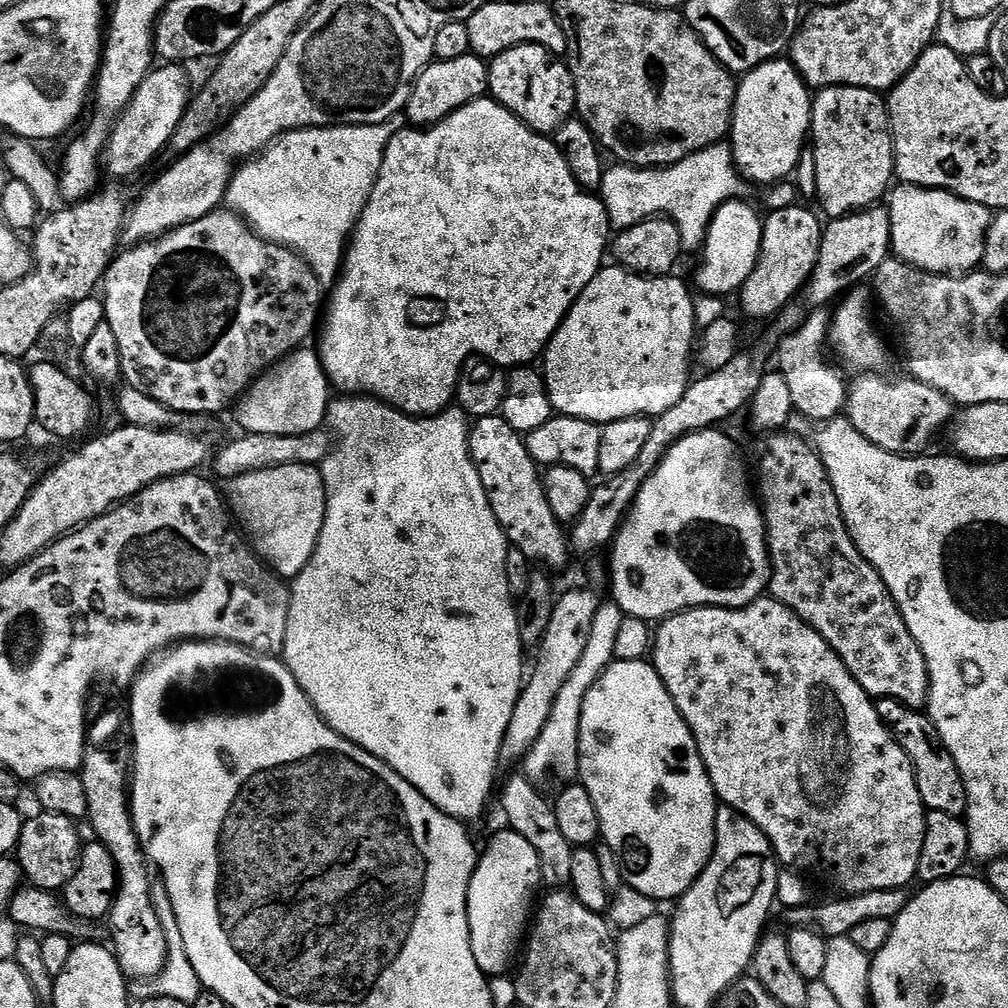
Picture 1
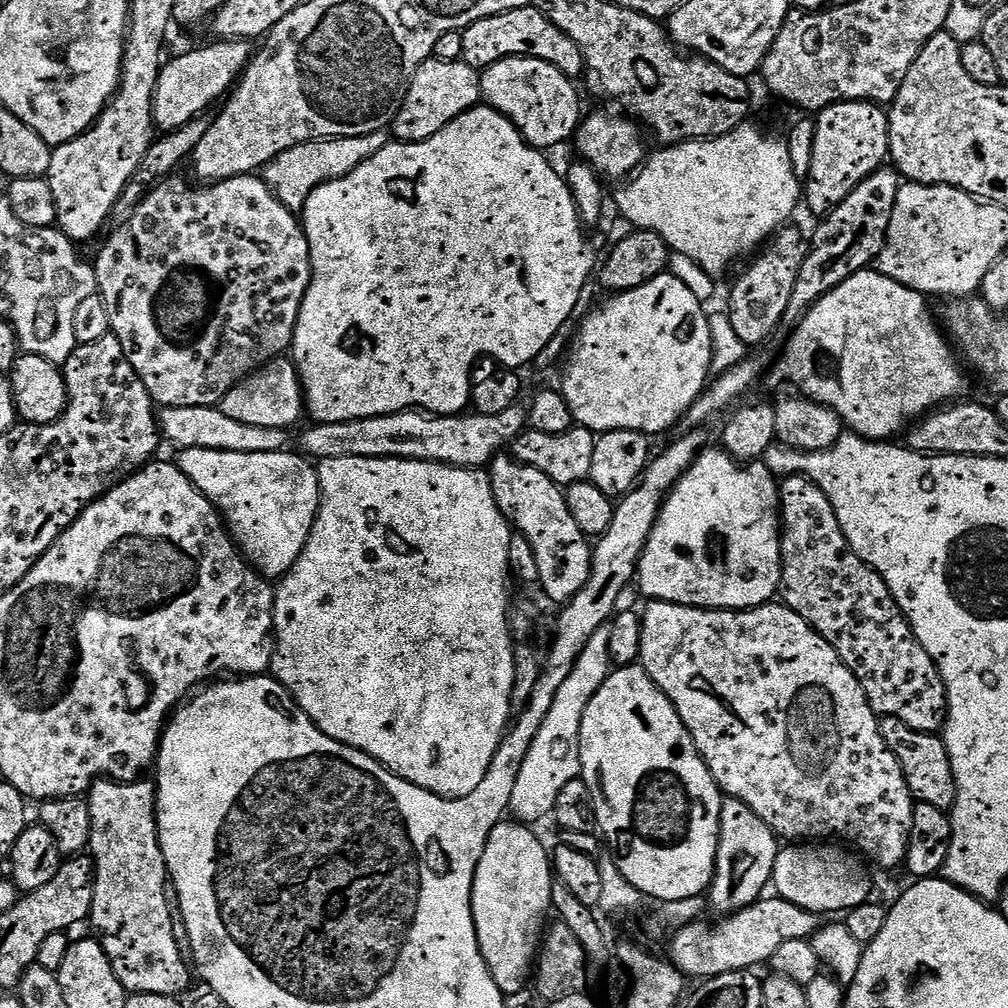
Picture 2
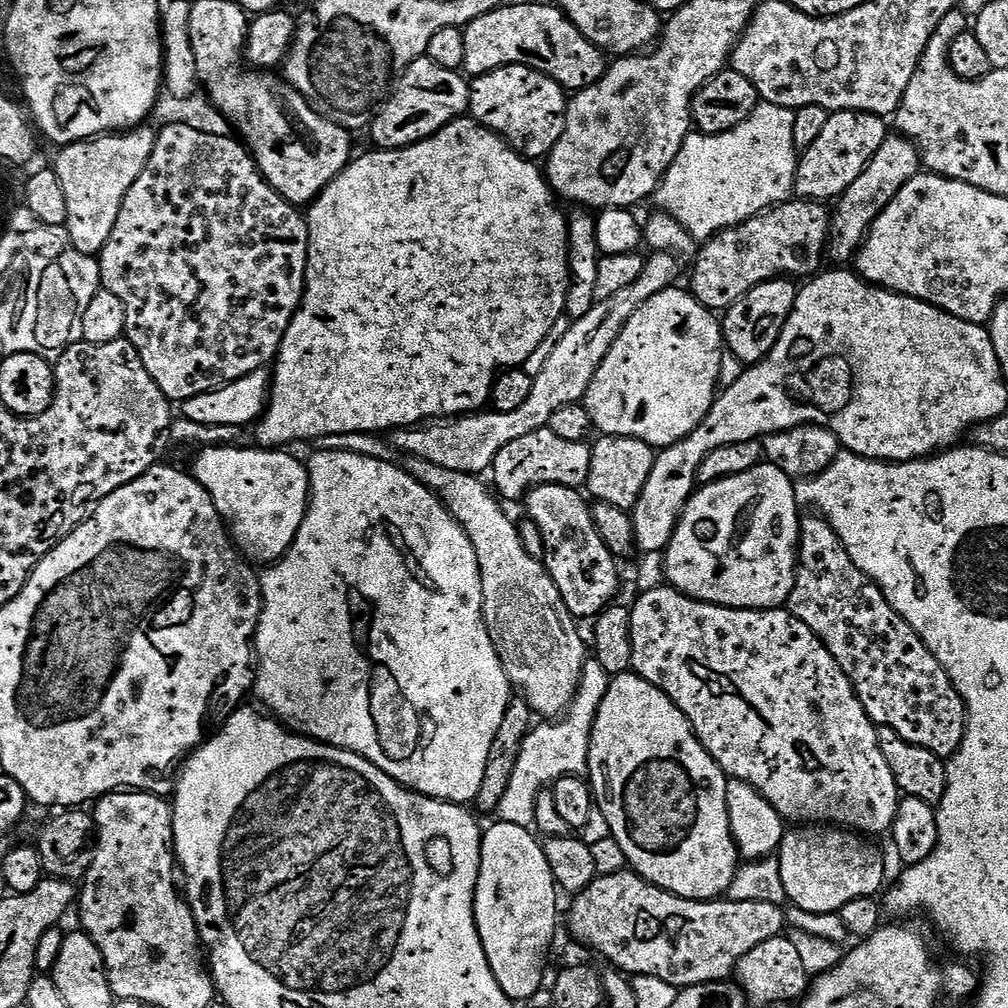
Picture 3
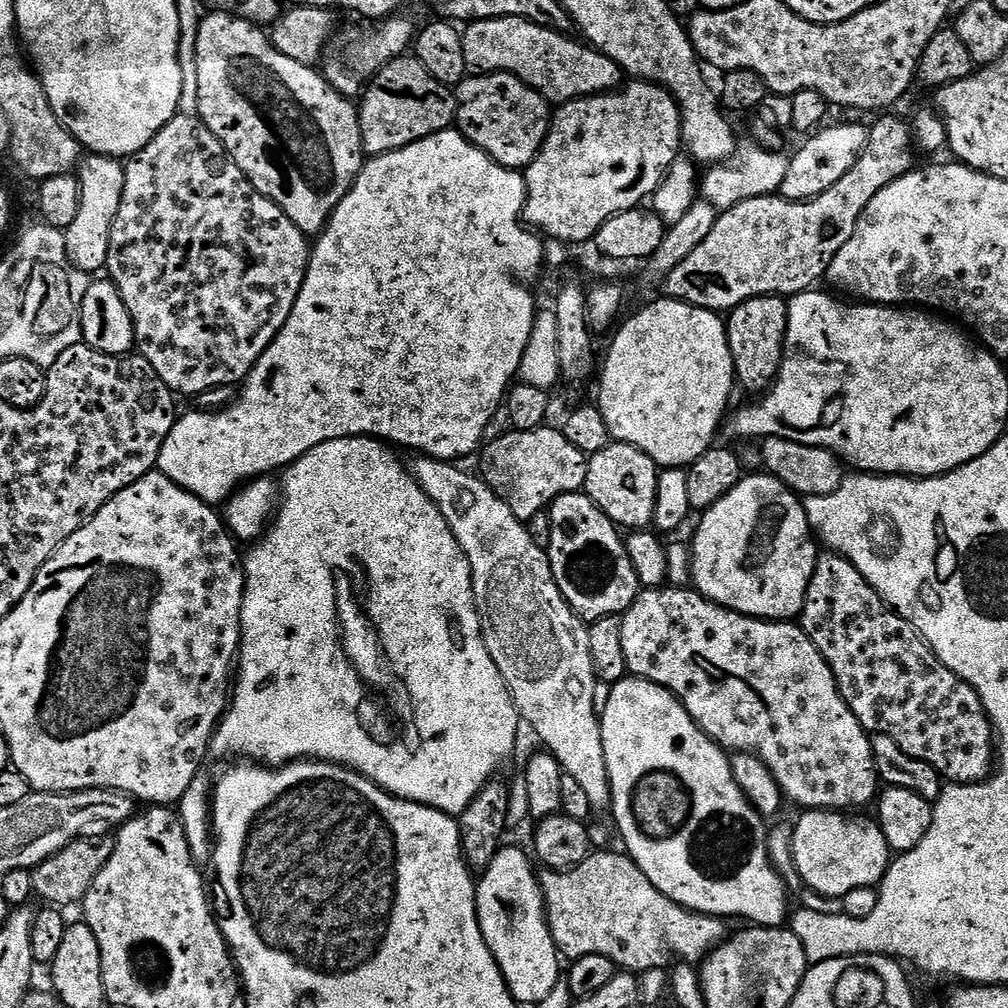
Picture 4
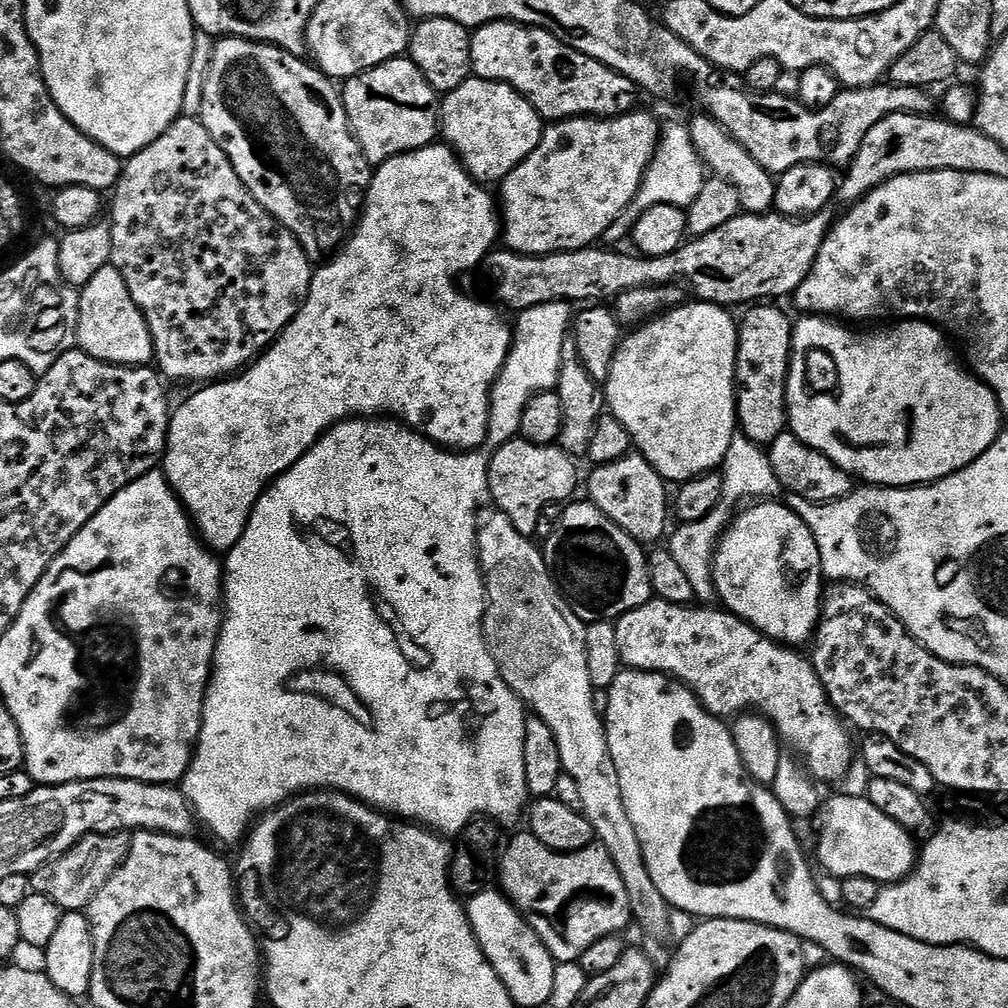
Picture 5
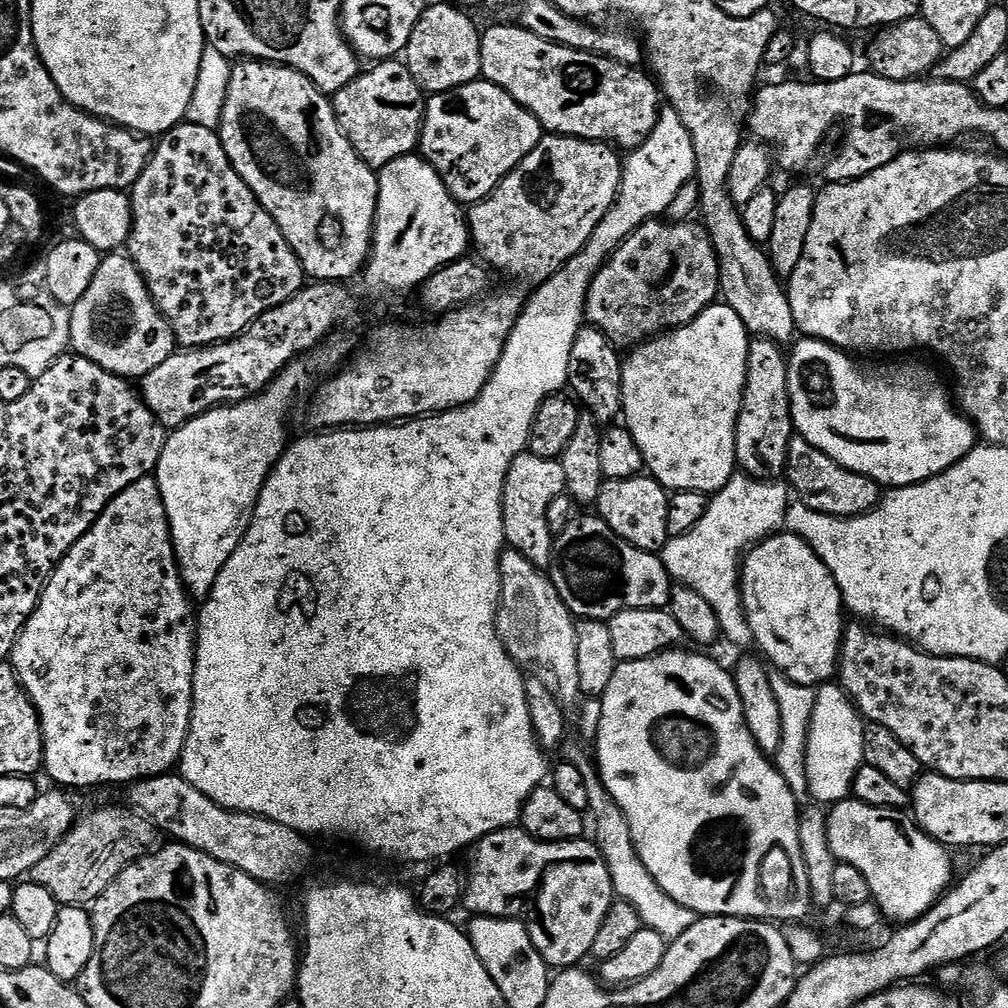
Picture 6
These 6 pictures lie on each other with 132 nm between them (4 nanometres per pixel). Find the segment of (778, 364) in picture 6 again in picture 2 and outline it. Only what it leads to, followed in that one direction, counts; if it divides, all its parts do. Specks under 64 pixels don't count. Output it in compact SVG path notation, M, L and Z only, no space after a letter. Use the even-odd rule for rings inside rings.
M785 226L771 237L770 243L763 249L764 256L758 257L756 264L750 265L732 288L732 301L726 306L726 313L744 345L760 344L776 327L779 329L786 314L786 306L790 306L790 294L794 294L794 282L798 282L798 270L802 270L802 262L806 262L810 243L807 235L803 236L798 229L792 227Z

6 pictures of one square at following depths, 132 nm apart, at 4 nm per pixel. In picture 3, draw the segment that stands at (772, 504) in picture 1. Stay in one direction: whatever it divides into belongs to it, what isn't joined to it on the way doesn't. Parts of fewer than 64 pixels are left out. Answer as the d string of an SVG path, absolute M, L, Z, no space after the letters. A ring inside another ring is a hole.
M819 514L811 515L805 515L800 521L800 546L796 561L796 577L794 578L794 590L786 605L787 611L791 612L794 618L806 622L806 626L810 626L810 630L814 630L814 634L824 643L826 650L830 650L834 662L838 662L838 666L846 674L846 678L850 678L850 682L873 724L902 734L902 738L906 738L906 742L914 742L914 746L926 746L926 750L930 750L934 754L951 758L962 746L962 740L968 726L968 711L964 705L964 699L960 697L958 690L952 685L952 680L938 662L938 658L934 658L934 654L930 654L930 650L920 641L920 635L896 613L894 606L890 606L890 602L882 594L880 587L865 572L858 570L858 566L854 566L854 558L850 558L850 554L846 554L846 546L842 546L838 534L834 534L830 522L823 520Z

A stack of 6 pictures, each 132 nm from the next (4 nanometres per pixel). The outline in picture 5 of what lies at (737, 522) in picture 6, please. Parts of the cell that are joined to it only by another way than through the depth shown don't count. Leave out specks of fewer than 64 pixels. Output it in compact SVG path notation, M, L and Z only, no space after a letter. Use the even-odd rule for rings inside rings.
M743 434L736 435L726 449L726 458L722 465L722 498L718 506L714 506L714 510L710 510L710 514L706 514L702 522L680 524L677 532L671 533L672 541L670 536L666 544L686 573L690 586L694 586L697 601L712 602L717 599L716 583L712 577L712 559L716 557L716 546L720 543L725 528L731 525L737 509L745 502L775 501L779 497L776 495L781 495L781 492L778 474L774 474L774 466L770 466L767 451L761 445L750 442L750 438L746 438Z

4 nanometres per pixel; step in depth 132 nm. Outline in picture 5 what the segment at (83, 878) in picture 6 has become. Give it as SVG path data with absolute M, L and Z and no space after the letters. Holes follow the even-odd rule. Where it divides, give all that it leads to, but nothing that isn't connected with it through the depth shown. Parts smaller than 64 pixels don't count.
M127 831L83 836L73 848L66 850L60 856L55 856L53 860L41 866L37 872L31 873L31 891L50 898L50 902L54 902L64 912L84 912L91 900L98 894L98 890L106 886L109 878L120 868L120 863L128 857L131 845L132 836Z

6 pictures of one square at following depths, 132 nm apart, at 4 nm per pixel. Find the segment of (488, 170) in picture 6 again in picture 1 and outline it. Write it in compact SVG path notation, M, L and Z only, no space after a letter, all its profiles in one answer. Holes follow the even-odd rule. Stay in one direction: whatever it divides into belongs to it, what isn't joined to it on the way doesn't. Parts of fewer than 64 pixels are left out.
M519 44L491 57L488 92L491 99L513 112L527 128L541 134L554 134L576 112L572 71L561 57L537 44Z

